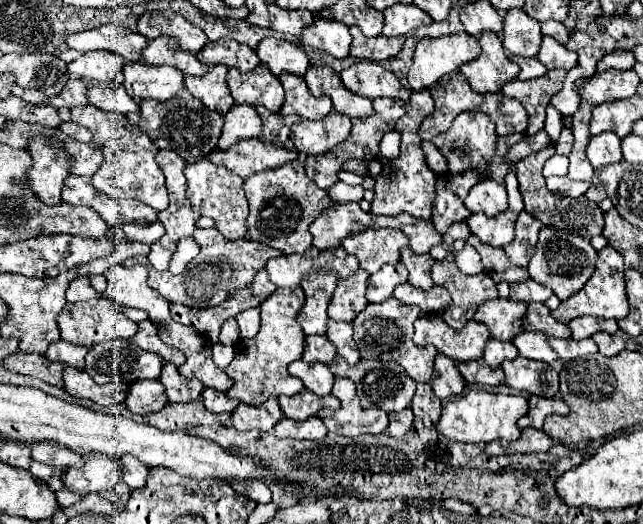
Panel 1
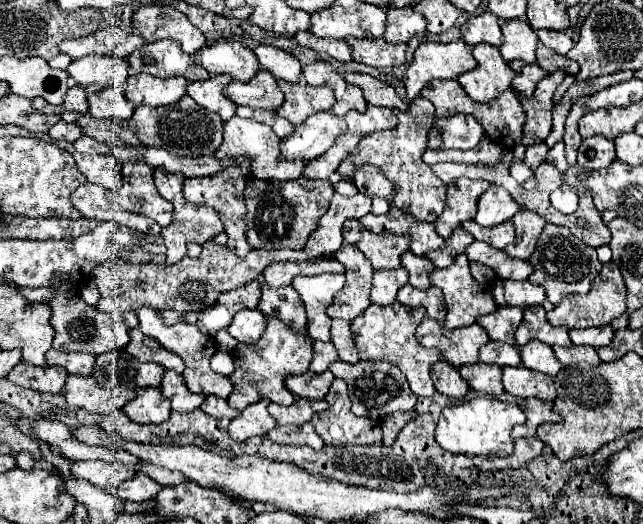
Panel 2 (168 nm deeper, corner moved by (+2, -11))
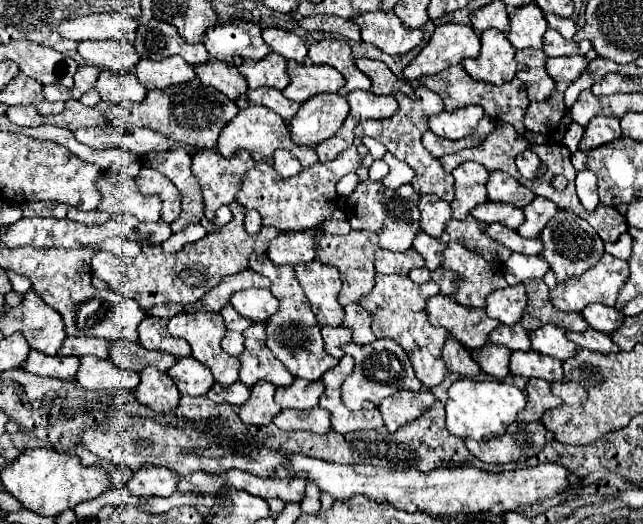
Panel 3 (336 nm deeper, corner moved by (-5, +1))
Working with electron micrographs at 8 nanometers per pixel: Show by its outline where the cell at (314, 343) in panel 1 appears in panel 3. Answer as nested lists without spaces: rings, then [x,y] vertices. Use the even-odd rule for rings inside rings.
[[[324,326],[322,328],[322,338],[324,338],[324,348],[330,356],[334,358],[342,358],[344,352],[342,352],[342,346],[348,344],[352,340],[352,332],[346,328],[346,326]]]

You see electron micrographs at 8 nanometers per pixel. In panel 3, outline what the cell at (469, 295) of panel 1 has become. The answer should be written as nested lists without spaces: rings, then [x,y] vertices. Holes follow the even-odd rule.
[[[458,242],[448,244],[442,266],[458,274],[458,292],[454,298],[468,308],[484,308],[488,294],[508,286],[502,268]]]

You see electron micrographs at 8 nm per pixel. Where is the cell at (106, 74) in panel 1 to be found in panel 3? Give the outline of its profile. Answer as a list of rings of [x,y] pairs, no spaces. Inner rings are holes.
[[[84,40],[78,42],[78,52],[88,64],[112,72],[130,72],[140,60],[128,40]]]

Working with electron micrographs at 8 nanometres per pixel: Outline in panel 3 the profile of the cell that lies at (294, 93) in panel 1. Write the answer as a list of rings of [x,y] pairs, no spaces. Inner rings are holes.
[[[288,62],[290,84],[282,90],[288,100],[306,102],[310,96],[322,92],[338,92],[344,86],[344,76],[332,66]]]

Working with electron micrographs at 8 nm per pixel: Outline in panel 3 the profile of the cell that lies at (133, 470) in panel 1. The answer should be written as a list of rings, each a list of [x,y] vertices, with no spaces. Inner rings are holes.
[[[148,466],[134,472],[128,488],[134,496],[170,496],[182,478],[162,466]]]

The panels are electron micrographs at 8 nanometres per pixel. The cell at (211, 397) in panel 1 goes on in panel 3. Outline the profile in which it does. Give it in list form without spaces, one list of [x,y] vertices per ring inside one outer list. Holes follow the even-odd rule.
[[[234,382],[230,386],[220,386],[220,384],[214,384],[210,390],[208,390],[208,398],[212,402],[228,402],[232,406],[242,406],[248,398],[250,398],[250,388],[244,386],[242,382]]]

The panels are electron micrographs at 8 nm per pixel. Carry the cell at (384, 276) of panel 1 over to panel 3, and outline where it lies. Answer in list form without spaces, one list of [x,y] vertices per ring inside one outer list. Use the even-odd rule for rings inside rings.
[[[380,248],[376,252],[376,272],[378,274],[408,274],[412,268],[424,266],[424,258],[414,250],[406,250],[402,254]]]

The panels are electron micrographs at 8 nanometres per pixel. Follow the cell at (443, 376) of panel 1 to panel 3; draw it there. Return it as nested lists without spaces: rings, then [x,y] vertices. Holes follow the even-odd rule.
[[[448,336],[446,344],[444,344],[444,350],[442,350],[442,358],[448,366],[450,372],[458,374],[458,376],[476,376],[480,372],[480,366],[472,360],[470,352],[452,336]]]

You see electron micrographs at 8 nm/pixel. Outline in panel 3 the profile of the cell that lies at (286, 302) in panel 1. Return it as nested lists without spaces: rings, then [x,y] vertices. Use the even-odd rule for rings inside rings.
[[[254,324],[248,330],[244,330],[246,336],[246,348],[238,356],[240,360],[240,382],[248,388],[256,384],[258,380],[266,380],[274,386],[288,386],[292,384],[294,376],[284,368],[276,356],[266,348],[266,326]]]

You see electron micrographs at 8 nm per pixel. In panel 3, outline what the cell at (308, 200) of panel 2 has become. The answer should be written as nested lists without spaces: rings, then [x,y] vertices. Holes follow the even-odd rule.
[[[352,144],[338,158],[330,162],[316,162],[310,168],[304,168],[300,174],[292,178],[280,178],[278,172],[270,164],[256,162],[242,180],[242,188],[236,194],[236,202],[244,208],[256,210],[262,216],[262,226],[272,226],[280,232],[314,228],[328,220],[336,208],[336,184],[342,176],[356,172],[362,166],[362,156]]]

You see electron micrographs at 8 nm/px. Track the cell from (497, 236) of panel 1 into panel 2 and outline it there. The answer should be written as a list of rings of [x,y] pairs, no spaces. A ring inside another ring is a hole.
[[[473,220],[461,224],[467,232],[473,234],[475,240],[481,240],[481,242],[487,242],[489,246],[497,248],[497,250],[503,250],[507,244],[511,244],[515,240],[515,228],[513,228],[513,222],[507,220],[499,226],[493,226],[493,228],[483,228],[483,226],[477,226]]]

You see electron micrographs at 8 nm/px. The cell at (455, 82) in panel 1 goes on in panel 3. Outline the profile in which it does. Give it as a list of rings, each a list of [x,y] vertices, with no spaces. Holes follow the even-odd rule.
[[[456,64],[456,66],[450,66],[450,68],[446,68],[446,70],[434,74],[434,76],[422,76],[422,78],[420,78],[420,84],[426,86],[428,90],[436,92],[436,94],[444,100],[444,110],[448,110],[448,112],[452,112],[452,110],[456,110],[456,108],[464,108],[464,106],[468,106],[468,104],[478,104],[478,106],[482,106],[484,112],[486,112],[490,118],[494,118],[496,122],[508,122],[508,124],[512,124],[522,136],[524,136],[524,132],[526,132],[526,128],[524,128],[524,124],[522,124],[522,118],[524,118],[524,112],[526,112],[526,108],[528,108],[530,102],[528,102],[528,98],[526,98],[524,84],[522,84],[522,80],[518,80],[518,78],[514,78],[512,82],[506,82],[506,84],[502,84],[502,86],[492,86],[492,84],[488,84],[488,82],[484,84],[484,82],[472,80],[472,78],[466,74],[466,70],[462,68],[462,64]]]

